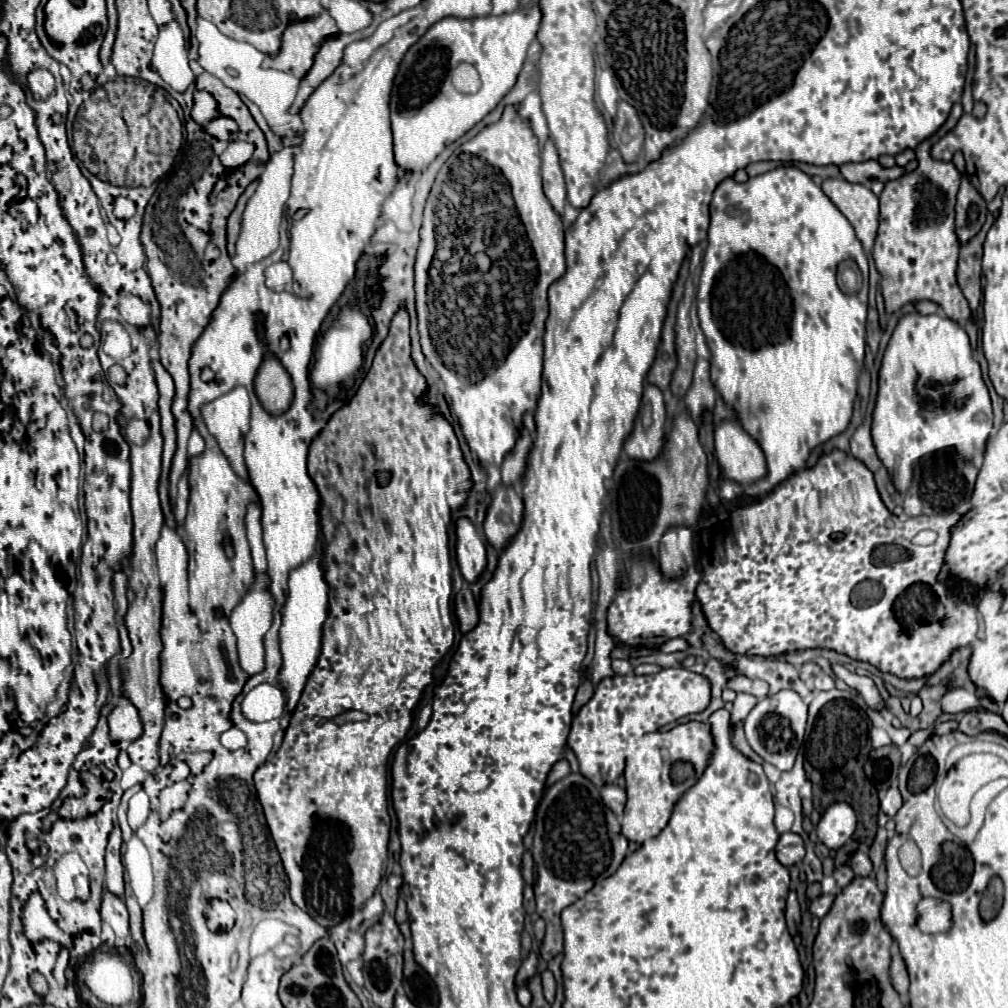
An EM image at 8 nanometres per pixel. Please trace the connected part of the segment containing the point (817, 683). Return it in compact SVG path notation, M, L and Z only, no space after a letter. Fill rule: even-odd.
M819 673L819 675L813 679L813 689L817 689L817 691L829 691L829 689L833 689L833 687L835 687L833 677L829 677L829 675L825 675L825 673Z

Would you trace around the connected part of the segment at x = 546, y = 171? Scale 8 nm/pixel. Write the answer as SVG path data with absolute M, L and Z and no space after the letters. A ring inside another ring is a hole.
M551 139L543 147L541 175L543 175L543 189L545 189L549 203L553 205L553 209L559 215L563 215L563 207L567 203L567 191L565 191L565 179L563 179L563 171L561 171L561 165L559 165L557 149L551 143Z

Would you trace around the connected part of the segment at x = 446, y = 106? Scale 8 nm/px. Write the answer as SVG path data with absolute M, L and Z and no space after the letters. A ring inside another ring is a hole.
M537 3L499 17L445 17L431 25L405 53L393 83L391 125L397 165L409 171L423 171L447 145L463 137L491 113L513 89L539 25L541 7ZM459 63L471 63L479 71L481 89L475 95L459 95L453 85L443 83L449 77L449 71Z

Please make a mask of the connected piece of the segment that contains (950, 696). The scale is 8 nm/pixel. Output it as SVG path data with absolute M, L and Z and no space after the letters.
M951 687L941 699L943 713L951 713L951 715L965 713L965 711L971 711L971 709L977 709L977 707L983 707L983 709L995 713L999 710L998 705L991 703L985 695L979 695L977 691L967 691L967 689L961 689L961 687Z

